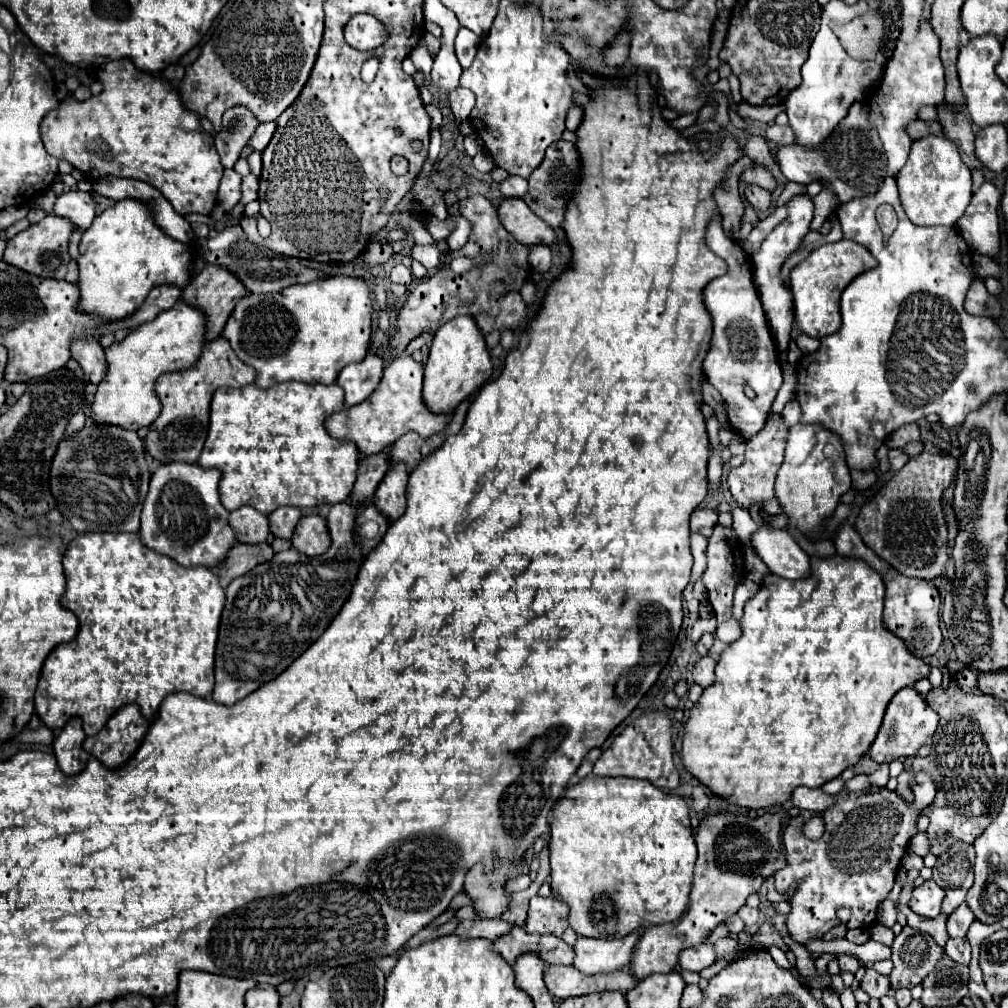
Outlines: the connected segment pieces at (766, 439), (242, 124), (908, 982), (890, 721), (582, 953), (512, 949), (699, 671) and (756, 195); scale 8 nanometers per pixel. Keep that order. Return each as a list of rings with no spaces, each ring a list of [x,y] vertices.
[[[769,415],[765,427],[751,439],[747,439],[745,463],[731,469],[729,479],[727,479],[731,495],[739,503],[739,507],[749,509],[751,501],[759,499],[763,503],[773,497],[773,477],[777,477],[777,471],[783,463],[783,447],[779,449],[777,445],[785,445],[785,441],[787,441],[787,427],[785,427],[781,415]]]
[[[233,107],[225,113],[223,129],[215,133],[213,139],[215,139],[215,149],[221,157],[221,163],[227,169],[233,169],[235,161],[241,155],[241,149],[245,147],[245,143],[249,141],[257,125],[259,121],[255,121],[253,113],[249,113],[249,109],[245,107]]]
[[[905,925],[903,931],[895,937],[891,949],[893,971],[889,975],[889,981],[893,989],[911,989],[919,985],[927,977],[927,973],[935,969],[943,953],[943,949],[939,949],[927,933],[911,929],[909,925]]]
[[[903,687],[889,703],[877,739],[869,749],[869,757],[875,763],[891,763],[899,757],[913,757],[921,753],[921,747],[929,747],[933,743],[933,735],[939,725],[939,715],[925,703],[925,699],[913,689]]]
[[[631,933],[621,939],[585,939],[579,937],[573,945],[575,961],[573,967],[585,975],[611,973],[623,969],[631,961],[633,947],[639,939],[639,933]]]
[[[513,927],[507,935],[501,935],[493,941],[493,951],[513,965],[519,955],[539,951],[539,935],[529,935],[521,927]]]
[[[701,657],[693,667],[693,679],[701,687],[709,687],[715,681],[715,661],[711,657]]]
[[[749,185],[745,189],[745,199],[757,211],[769,211],[769,207],[771,207],[771,193],[767,193],[765,189],[761,189],[757,185]]]

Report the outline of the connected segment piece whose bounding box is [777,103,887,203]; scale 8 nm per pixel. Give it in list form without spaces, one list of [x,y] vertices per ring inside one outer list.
[[[855,103],[849,109],[849,115],[825,139],[825,145],[781,147],[777,149],[777,163],[789,181],[803,185],[819,181],[823,183],[823,187],[829,187],[835,193],[839,203],[847,203],[855,197],[875,195],[881,189],[885,181],[887,155],[883,153],[883,143],[879,141],[879,135],[875,133],[875,127],[869,121],[867,103]]]

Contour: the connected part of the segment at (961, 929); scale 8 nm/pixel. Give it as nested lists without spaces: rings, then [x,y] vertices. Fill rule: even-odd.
[[[963,903],[963,905],[949,917],[949,921],[947,921],[947,933],[949,933],[949,937],[953,937],[953,939],[955,939],[955,937],[965,937],[973,921],[975,921],[975,917],[971,915],[971,909]]]

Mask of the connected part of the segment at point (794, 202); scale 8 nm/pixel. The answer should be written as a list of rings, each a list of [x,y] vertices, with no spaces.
[[[799,195],[799,197],[793,197],[789,203],[789,217],[785,221],[781,221],[769,235],[767,239],[763,241],[761,245],[761,251],[753,255],[753,269],[755,269],[755,285],[757,285],[757,291],[759,291],[759,299],[763,303],[763,309],[765,309],[765,315],[769,319],[769,325],[771,325],[771,331],[773,331],[773,337],[777,341],[777,349],[781,353],[781,361],[787,363],[787,347],[789,347],[789,341],[791,341],[791,329],[793,329],[793,321],[795,321],[795,313],[793,313],[793,301],[791,301],[791,291],[787,289],[787,285],[783,283],[781,279],[781,267],[785,263],[785,259],[801,247],[807,231],[809,231],[809,225],[811,225],[811,219],[813,219],[813,201],[807,197],[807,195]]]

